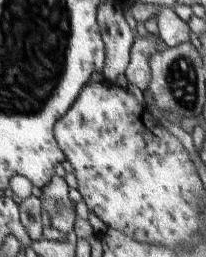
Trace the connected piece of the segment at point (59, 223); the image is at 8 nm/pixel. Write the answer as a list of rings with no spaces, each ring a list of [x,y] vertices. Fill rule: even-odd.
[[[55,174],[51,182],[37,192],[42,210],[49,214],[51,227],[65,234],[74,231],[75,218],[77,218],[76,206],[70,200],[68,191],[69,187],[64,178]]]

